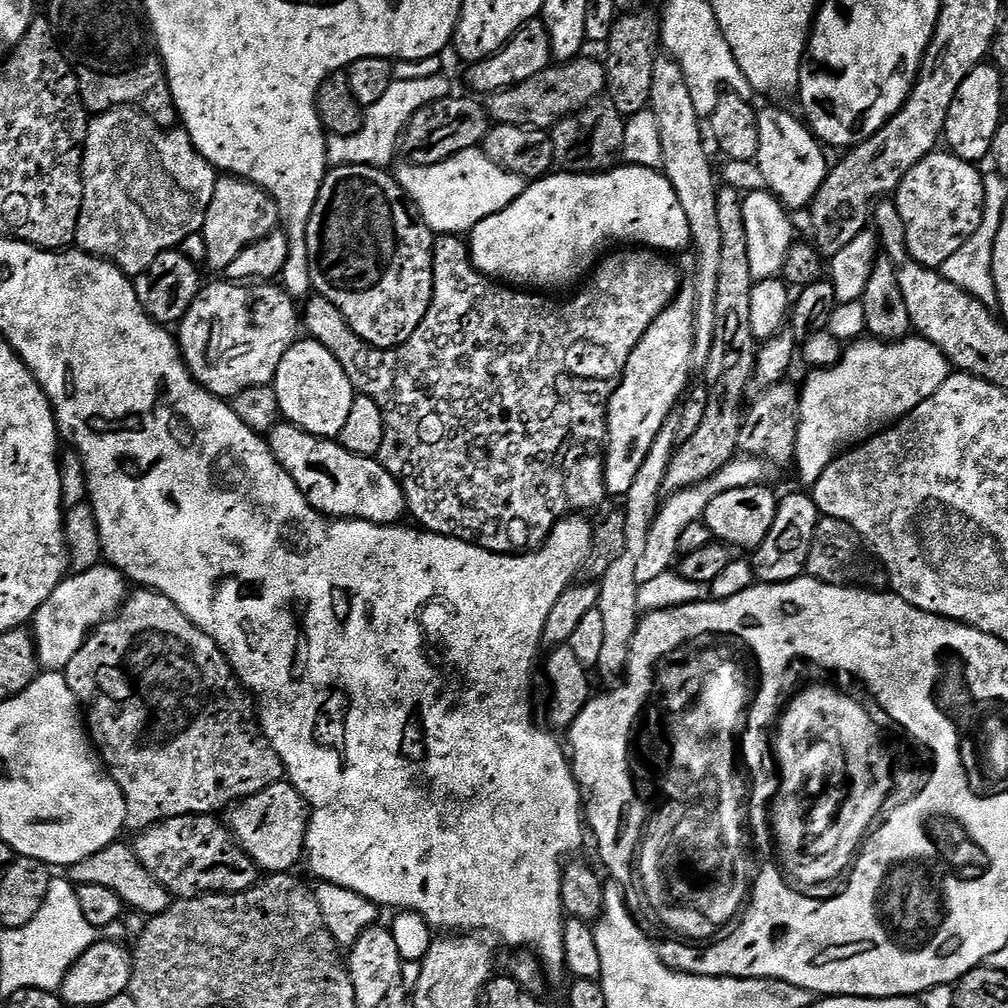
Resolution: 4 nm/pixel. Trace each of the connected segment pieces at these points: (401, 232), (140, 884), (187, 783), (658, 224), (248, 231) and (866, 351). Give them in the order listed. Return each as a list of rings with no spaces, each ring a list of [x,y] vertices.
[[[370,166],[332,168],[328,175],[324,177],[318,194],[318,202],[314,202],[314,214],[310,214],[306,246],[310,254],[310,278],[312,279],[315,295],[330,298],[330,302],[334,302],[334,306],[338,306],[342,318],[346,318],[350,330],[354,330],[354,334],[358,334],[358,338],[362,338],[373,348],[398,348],[410,339],[414,334],[414,330],[418,330],[418,326],[426,318],[428,307],[432,301],[434,233],[430,230],[430,226],[426,226],[418,206],[414,206],[414,202],[404,193],[402,186],[396,181],[396,177],[391,171],[383,168],[371,168]]]
[[[124,842],[111,844],[98,850],[98,854],[90,854],[90,858],[82,858],[82,862],[74,862],[67,869],[66,876],[77,886],[106,886],[106,890],[114,890],[125,906],[131,911],[133,908],[141,912],[144,918],[162,914],[170,903],[170,894],[162,882],[158,882],[158,878],[154,878],[154,874],[150,874],[142,862],[138,862],[135,847],[128,845],[127,848]]]
[[[141,587],[136,591],[125,599],[120,605],[120,611],[111,620],[106,620],[97,626],[96,631],[82,646],[82,650],[78,650],[74,658],[70,658],[68,667],[63,669],[63,674],[70,682],[70,690],[74,690],[79,707],[88,708],[86,727],[92,737],[93,745],[100,753],[105,769],[122,790],[126,802],[125,825],[129,829],[133,828],[133,833],[139,834],[170,818],[219,813],[219,808],[227,809],[248,796],[266,790],[266,786],[281,783],[285,779],[285,774],[284,763],[278,758],[274,746],[264,736],[264,729],[260,727],[258,709],[253,697],[236,677],[235,670],[214,642],[214,638],[198,630],[198,626],[194,626],[194,622],[190,622],[190,618],[186,618],[186,614],[182,614],[182,610],[174,606],[174,602],[170,602],[170,598],[166,598],[160,592],[152,591],[151,588]]]
[[[616,166],[611,170],[598,171],[600,173],[597,176],[558,172],[531,181],[524,193],[510,202],[510,206],[498,210],[498,214],[490,214],[490,218],[482,218],[482,222],[472,227],[470,255],[477,272],[508,286],[552,290],[548,288],[564,288],[567,284],[576,283],[579,285],[613,246],[639,246],[644,250],[673,254],[691,245],[692,231],[686,210],[682,210],[682,202],[678,200],[678,194],[674,194],[674,186],[663,171]]]
[[[221,175],[214,186],[214,198],[210,198],[210,210],[206,210],[203,235],[206,242],[204,264],[212,272],[227,273],[230,262],[254,242],[277,231],[280,211],[276,200],[249,180],[241,176]]]
[[[909,334],[903,338],[893,339],[891,342],[885,342],[880,338],[861,339],[859,342],[843,349],[843,356],[836,365],[830,365],[828,368],[817,368],[809,371],[808,374],[808,381],[805,382],[804,388],[802,384],[799,389],[800,421],[798,422],[798,438],[796,439],[796,454],[794,457],[794,468],[800,471],[800,480],[805,484],[804,486],[816,484],[818,478],[822,478],[822,470],[826,470],[826,466],[830,466],[830,462],[849,446],[863,444],[864,441],[871,440],[877,432],[882,432],[885,428],[891,428],[893,424],[903,420],[905,416],[909,416],[922,402],[926,402],[926,398],[930,398],[930,394],[934,394],[934,390],[938,390],[938,386],[942,386],[942,382],[946,382],[946,378],[950,375],[950,365],[946,354],[942,354],[942,350],[938,350],[938,346],[934,346],[934,342],[925,340],[919,334]]]

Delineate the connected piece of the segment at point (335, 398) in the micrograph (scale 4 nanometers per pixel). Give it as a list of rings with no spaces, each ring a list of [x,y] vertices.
[[[311,338],[297,339],[286,354],[282,354],[282,362],[278,362],[274,387],[280,415],[287,423],[297,424],[315,436],[339,437],[342,426],[346,426],[346,417],[350,415],[354,389],[346,370],[342,370],[338,358],[334,358],[326,346]]]

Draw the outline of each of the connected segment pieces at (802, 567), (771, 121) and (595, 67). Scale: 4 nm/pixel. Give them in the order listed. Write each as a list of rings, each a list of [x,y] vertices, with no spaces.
[[[807,491],[788,492],[785,496],[779,497],[774,514],[774,526],[770,526],[770,534],[766,534],[764,541],[750,556],[752,569],[759,583],[785,584],[805,575],[810,558],[810,548],[821,518],[818,506],[812,501]]]
[[[760,108],[758,112],[758,154],[754,161],[755,167],[760,167],[760,176],[764,179],[763,187],[779,198],[781,204],[789,210],[795,208],[807,209],[812,199],[818,194],[824,179],[828,177],[830,160],[824,157],[825,149],[821,141],[812,134],[811,128],[799,115],[791,116],[784,108]]]
[[[584,54],[575,60],[553,63],[542,70],[542,74],[534,74],[534,78],[518,82],[518,86],[491,93],[486,100],[486,111],[497,124],[551,130],[564,117],[583,113],[589,104],[605,95],[607,87],[607,67]]]

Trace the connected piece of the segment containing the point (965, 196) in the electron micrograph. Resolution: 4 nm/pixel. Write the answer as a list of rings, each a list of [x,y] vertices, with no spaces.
[[[937,150],[922,158],[896,187],[894,202],[898,206],[898,214],[902,214],[902,226],[906,226],[906,246],[912,257],[922,262],[922,266],[939,270],[946,258],[955,254],[967,242],[970,234],[978,230],[984,209],[984,176],[976,168],[979,167],[975,163],[953,156],[951,151]]]

